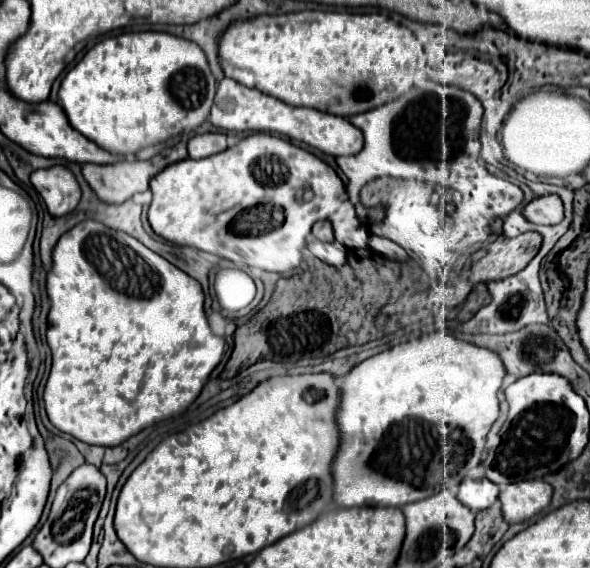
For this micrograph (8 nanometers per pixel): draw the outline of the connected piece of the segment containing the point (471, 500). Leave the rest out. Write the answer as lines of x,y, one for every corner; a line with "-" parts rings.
466,477
458,491
458,501
462,501
474,513
480,509
488,509
490,505
496,503
496,499
498,499
498,485
488,481
486,477
482,479

